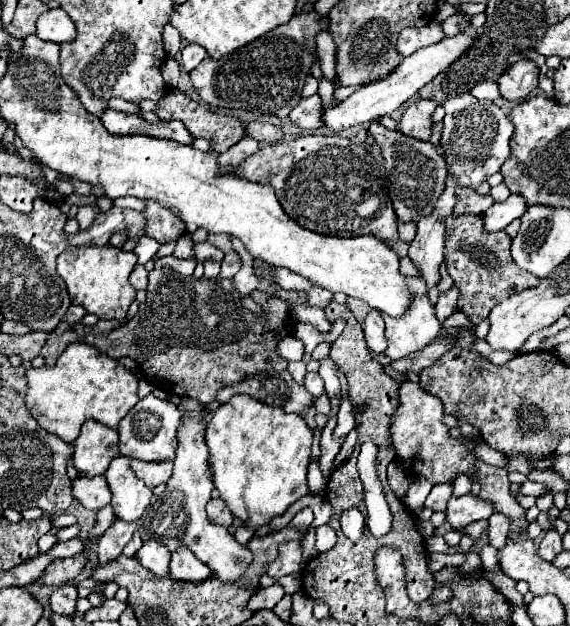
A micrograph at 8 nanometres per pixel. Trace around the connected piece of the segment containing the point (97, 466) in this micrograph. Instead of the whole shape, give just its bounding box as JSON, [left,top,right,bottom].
[73,419,119,477]

